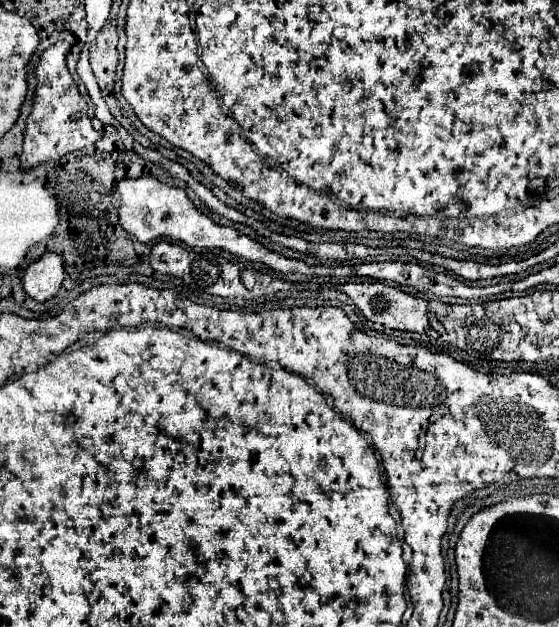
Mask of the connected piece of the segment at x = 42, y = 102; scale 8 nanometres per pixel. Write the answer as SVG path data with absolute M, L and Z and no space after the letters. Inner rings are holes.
M56 42L52 44L38 62L36 76L36 96L34 96L34 108L26 122L26 134L24 134L24 150L22 150L22 168L36 166L38 162L50 162L58 160L74 150L86 148L94 142L98 142L102 136L92 128L92 122L88 118L88 106L82 98L76 82L72 80L68 68L66 68L66 52L70 44L68 42Z

